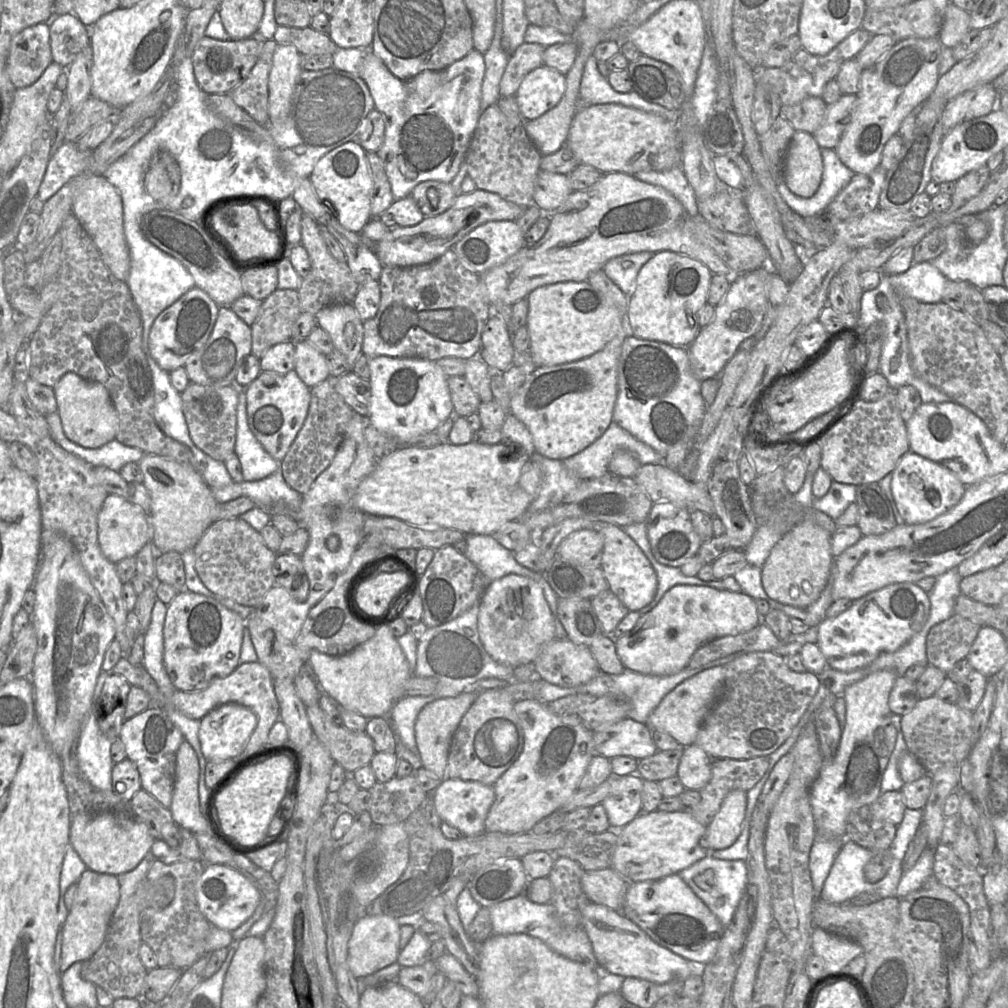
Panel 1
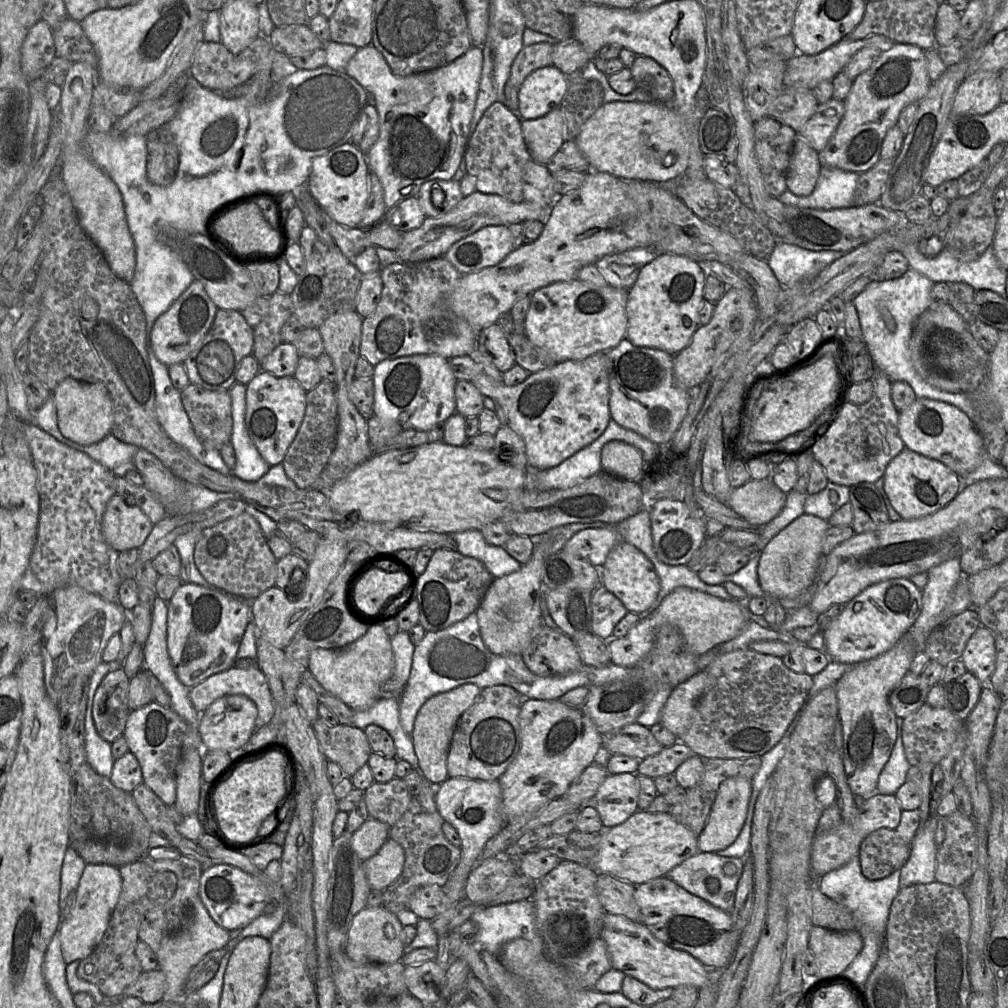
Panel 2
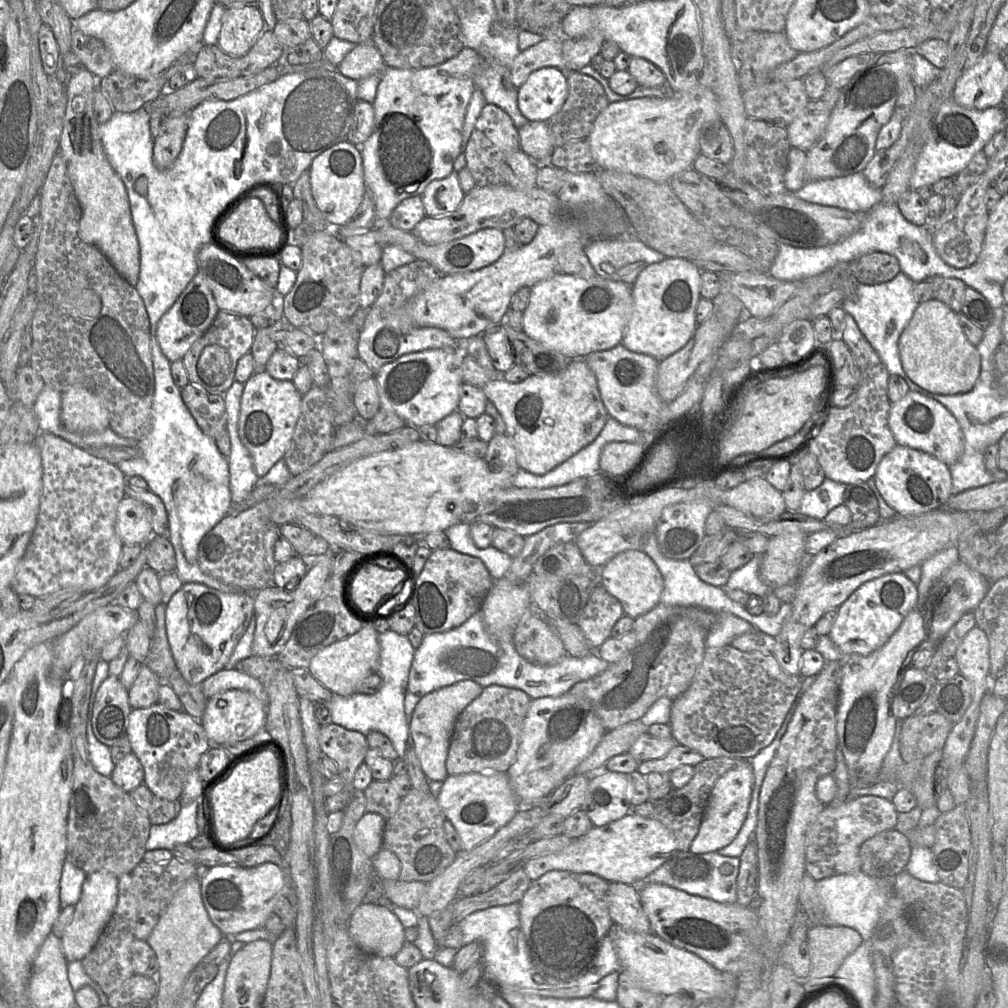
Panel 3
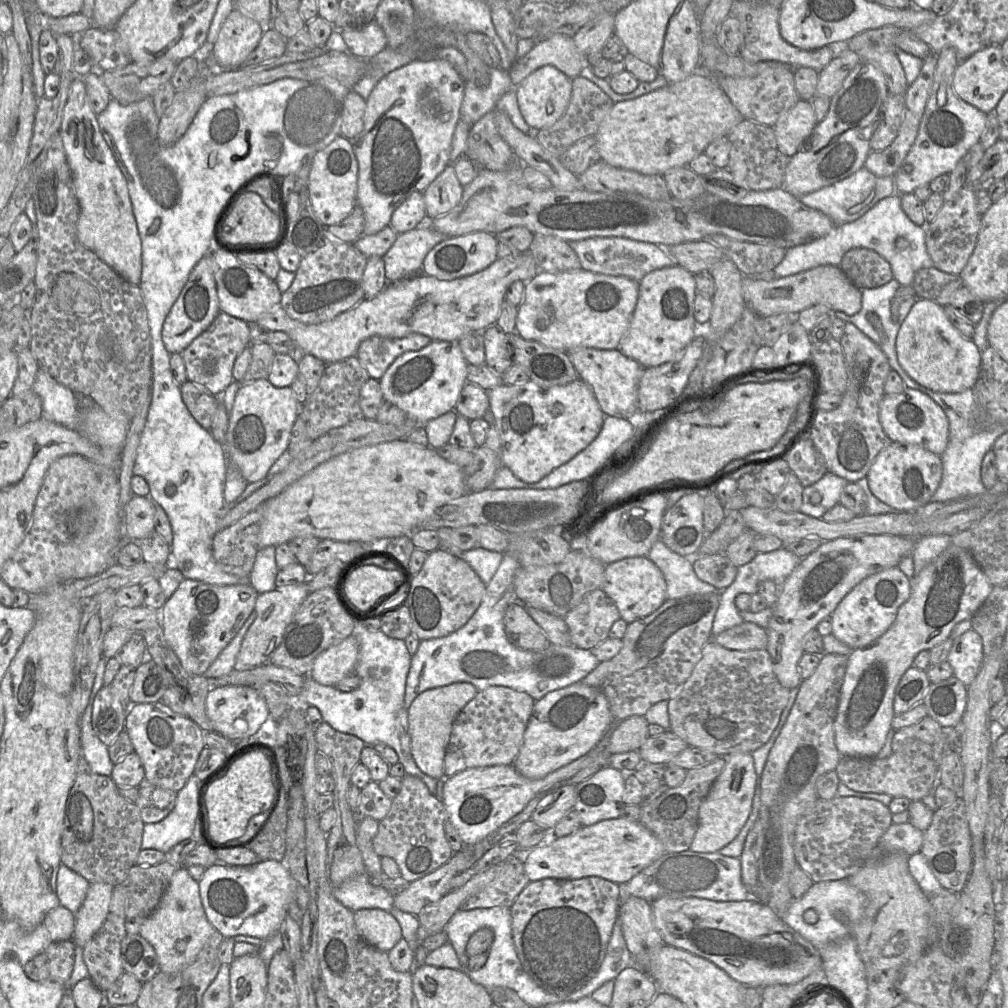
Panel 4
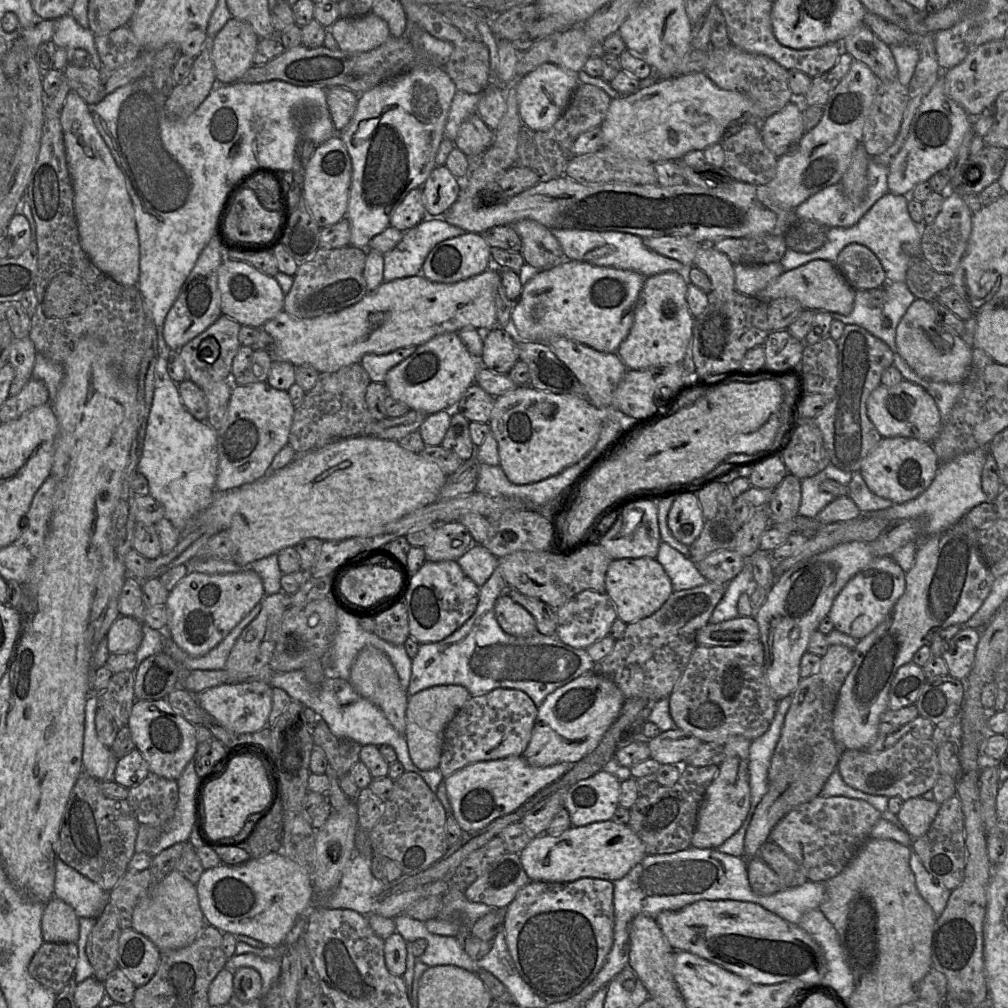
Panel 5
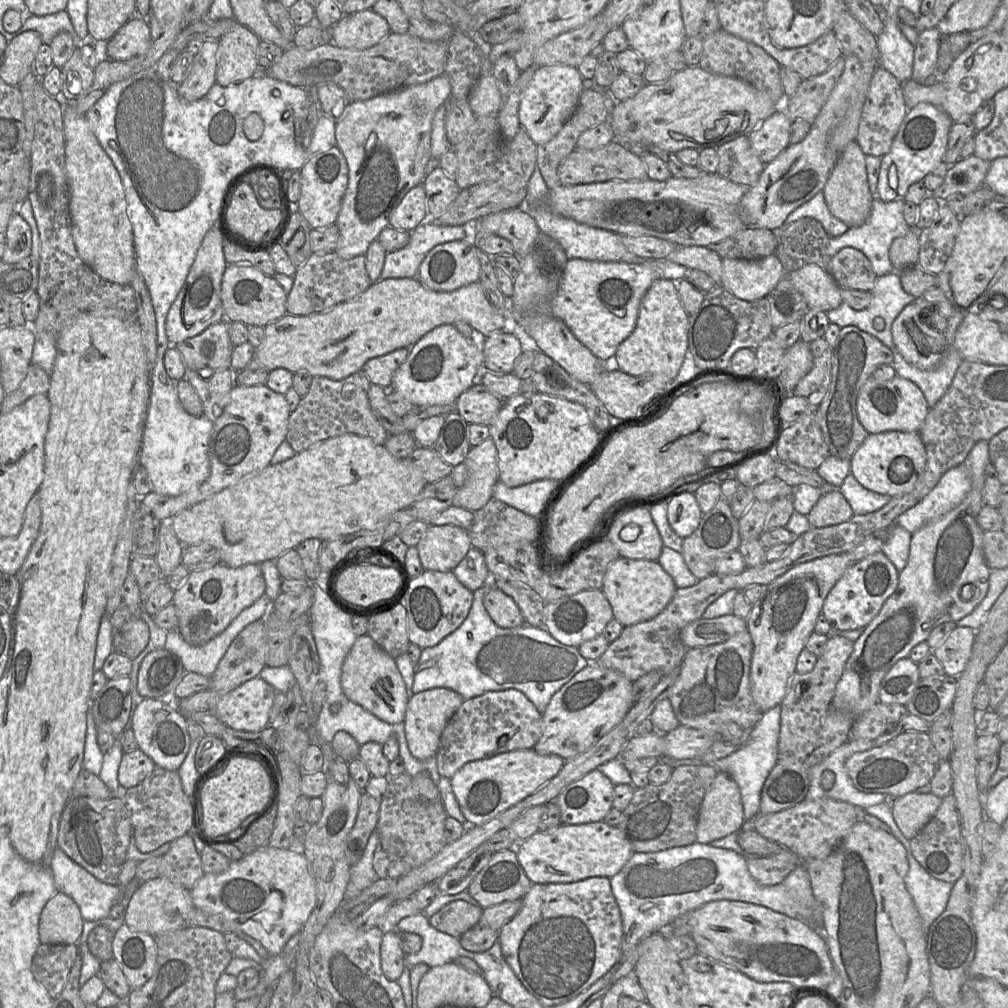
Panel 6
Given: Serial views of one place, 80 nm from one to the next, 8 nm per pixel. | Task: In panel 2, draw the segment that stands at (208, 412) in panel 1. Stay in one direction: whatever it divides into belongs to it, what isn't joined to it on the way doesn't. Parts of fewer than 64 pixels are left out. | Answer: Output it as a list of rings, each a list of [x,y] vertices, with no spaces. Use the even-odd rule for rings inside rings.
[[[189,383],[181,390],[181,400],[197,437],[207,449],[219,451],[231,442],[233,418],[229,391],[212,391]]]

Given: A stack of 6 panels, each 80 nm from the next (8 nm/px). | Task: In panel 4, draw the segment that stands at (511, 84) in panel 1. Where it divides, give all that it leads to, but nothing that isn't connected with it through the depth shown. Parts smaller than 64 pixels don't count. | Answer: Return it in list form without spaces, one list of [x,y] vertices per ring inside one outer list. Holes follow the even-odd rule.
[[[557,34],[536,42],[536,45],[529,52],[515,60],[509,72],[512,85],[518,86],[533,71],[545,65],[558,68],[571,79],[578,76],[584,67],[590,66],[587,56],[582,54],[575,46],[572,36]]]

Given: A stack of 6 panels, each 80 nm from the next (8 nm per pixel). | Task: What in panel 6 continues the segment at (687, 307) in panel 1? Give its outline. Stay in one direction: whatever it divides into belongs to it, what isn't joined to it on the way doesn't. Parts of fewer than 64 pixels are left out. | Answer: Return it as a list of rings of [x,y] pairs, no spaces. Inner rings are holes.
[[[656,279],[641,300],[635,329],[617,348],[611,361],[616,369],[631,376],[661,376],[674,381],[689,350],[689,314],[680,300],[677,283]]]

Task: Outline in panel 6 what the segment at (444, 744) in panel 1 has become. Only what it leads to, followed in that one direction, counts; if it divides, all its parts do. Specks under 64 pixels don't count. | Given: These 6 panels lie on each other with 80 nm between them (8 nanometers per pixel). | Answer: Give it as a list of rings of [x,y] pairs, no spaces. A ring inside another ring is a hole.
[[[432,688],[414,694],[407,703],[404,728],[408,748],[418,760],[435,757],[441,734],[452,716],[464,702],[464,698],[448,688]]]

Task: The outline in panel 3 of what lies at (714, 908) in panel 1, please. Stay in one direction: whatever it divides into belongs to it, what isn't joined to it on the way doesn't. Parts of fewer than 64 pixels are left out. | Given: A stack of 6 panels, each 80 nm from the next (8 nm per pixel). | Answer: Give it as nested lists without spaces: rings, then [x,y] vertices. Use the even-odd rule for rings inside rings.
[[[691,850],[679,851],[651,872],[645,880],[633,885],[641,887],[646,884],[664,884],[691,895],[705,897],[723,904],[733,904],[737,900],[737,877],[739,870],[740,858],[738,857],[723,856],[717,852],[694,853]],[[725,863],[733,866],[733,871],[729,875],[724,875],[720,871],[721,866]]]

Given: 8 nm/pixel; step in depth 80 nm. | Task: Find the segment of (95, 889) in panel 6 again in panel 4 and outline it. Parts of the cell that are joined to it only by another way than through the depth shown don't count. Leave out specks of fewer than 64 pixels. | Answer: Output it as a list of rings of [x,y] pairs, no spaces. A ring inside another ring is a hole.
[[[61,863],[57,874],[57,896],[60,905],[76,914],[87,896],[90,884],[83,876]]]

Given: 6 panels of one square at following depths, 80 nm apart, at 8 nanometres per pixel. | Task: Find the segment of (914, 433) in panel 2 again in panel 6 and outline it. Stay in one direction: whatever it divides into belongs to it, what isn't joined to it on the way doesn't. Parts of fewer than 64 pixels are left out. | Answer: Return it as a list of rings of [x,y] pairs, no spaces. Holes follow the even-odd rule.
[[[898,375],[887,381],[871,377],[861,388],[857,398],[858,419],[869,434],[885,431],[919,432],[929,409],[921,389]]]

